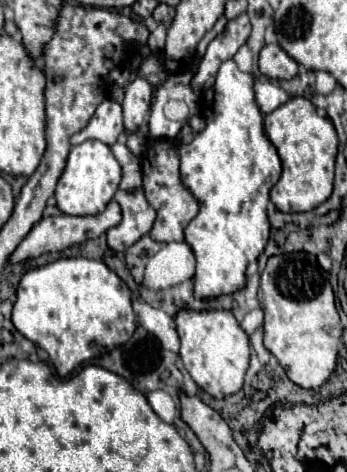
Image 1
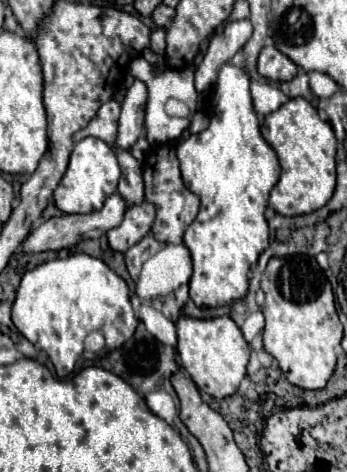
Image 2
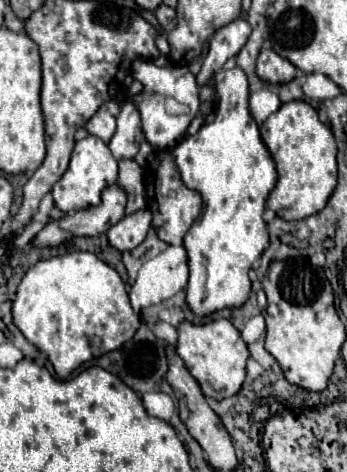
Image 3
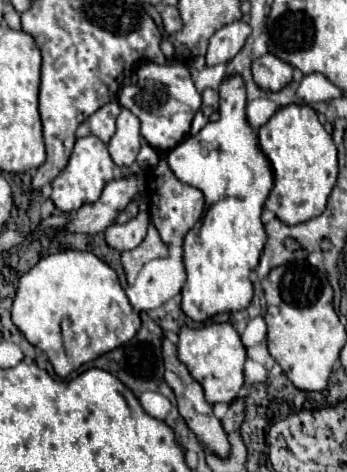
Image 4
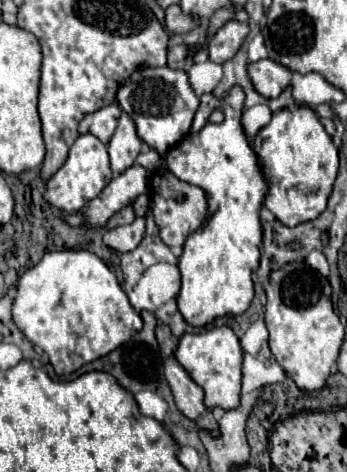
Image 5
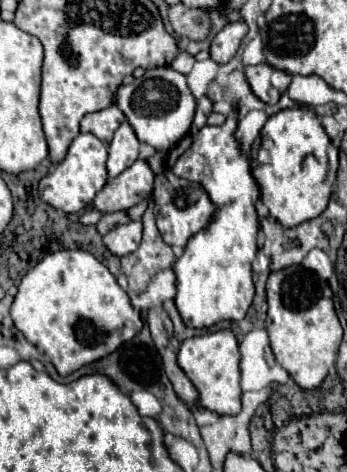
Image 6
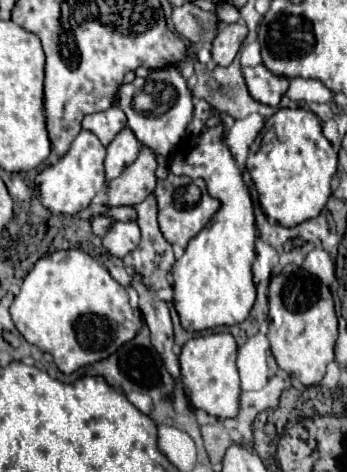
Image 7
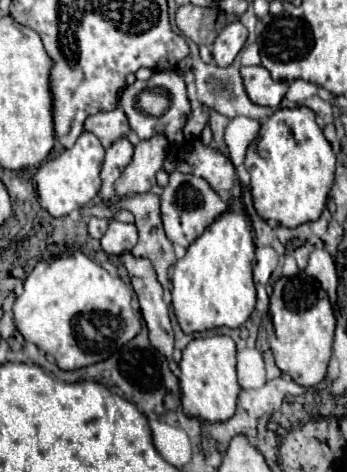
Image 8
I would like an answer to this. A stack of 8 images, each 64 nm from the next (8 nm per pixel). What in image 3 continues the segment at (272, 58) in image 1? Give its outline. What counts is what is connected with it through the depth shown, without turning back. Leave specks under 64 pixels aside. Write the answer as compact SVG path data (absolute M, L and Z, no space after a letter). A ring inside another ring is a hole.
M264 48L256 60L256 74L268 84L286 84L294 78L296 66L286 58L278 56L274 50Z

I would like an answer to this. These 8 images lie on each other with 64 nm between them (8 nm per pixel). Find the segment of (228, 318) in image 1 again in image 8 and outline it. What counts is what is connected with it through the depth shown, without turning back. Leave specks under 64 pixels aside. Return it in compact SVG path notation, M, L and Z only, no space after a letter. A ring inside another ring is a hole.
M206 336L192 340L180 360L180 400L184 414L202 422L226 422L236 412L240 384L236 380L236 346L230 336Z

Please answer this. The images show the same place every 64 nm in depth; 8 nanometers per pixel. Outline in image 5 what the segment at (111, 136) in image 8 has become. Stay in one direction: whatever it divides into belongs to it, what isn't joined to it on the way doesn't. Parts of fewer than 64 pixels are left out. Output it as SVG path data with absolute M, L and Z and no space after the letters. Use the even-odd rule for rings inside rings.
M118 104L104 106L104 108L100 108L100 110L84 116L82 122L80 122L78 132L80 132L80 134L90 132L90 134L94 134L102 144L108 144L108 140L112 138L112 132L116 130L116 124L118 124L118 120L120 120L120 114L122 114L122 110L120 110Z

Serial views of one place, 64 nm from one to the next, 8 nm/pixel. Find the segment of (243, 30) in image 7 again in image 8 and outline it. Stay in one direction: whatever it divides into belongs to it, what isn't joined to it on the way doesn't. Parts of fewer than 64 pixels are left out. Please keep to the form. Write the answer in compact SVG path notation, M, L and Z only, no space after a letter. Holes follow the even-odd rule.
M240 20L228 24L228 26L218 34L218 38L216 38L216 42L214 42L212 56L214 56L216 64L218 64L220 68L230 66L230 64L234 62L236 54L242 50L246 38L248 38L248 30L246 30L246 26L244 26Z

